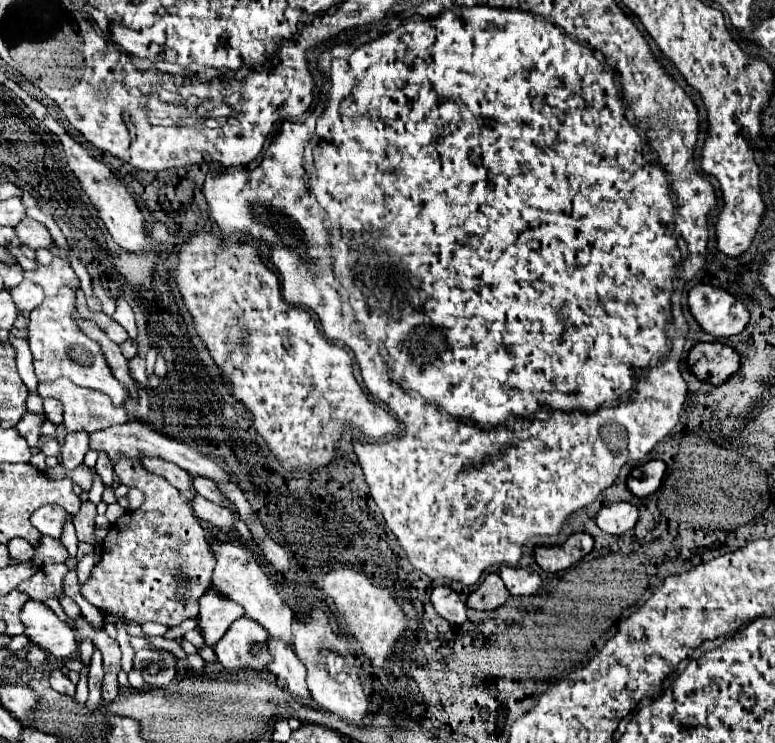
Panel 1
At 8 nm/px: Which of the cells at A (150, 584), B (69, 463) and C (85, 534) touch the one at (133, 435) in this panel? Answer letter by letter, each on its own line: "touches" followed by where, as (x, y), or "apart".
A: touches (125, 457)
B: touches (89, 442)
C: apart

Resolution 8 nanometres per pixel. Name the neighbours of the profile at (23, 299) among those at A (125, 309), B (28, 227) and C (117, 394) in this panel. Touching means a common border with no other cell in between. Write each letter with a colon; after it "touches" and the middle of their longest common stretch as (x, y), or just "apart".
A: apart
B: apart
C: touches (36, 307)

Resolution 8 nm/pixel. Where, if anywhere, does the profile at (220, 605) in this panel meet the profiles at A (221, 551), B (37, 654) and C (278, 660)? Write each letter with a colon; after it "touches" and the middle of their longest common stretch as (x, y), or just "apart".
A: touches (227, 600)
B: apart
C: apart

